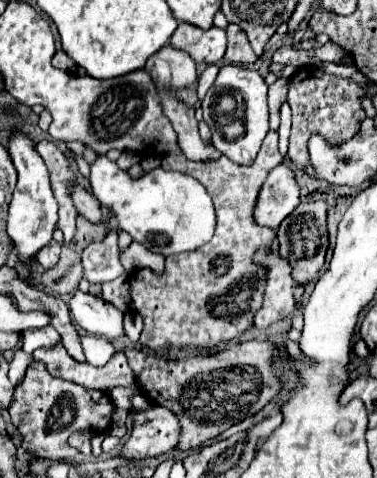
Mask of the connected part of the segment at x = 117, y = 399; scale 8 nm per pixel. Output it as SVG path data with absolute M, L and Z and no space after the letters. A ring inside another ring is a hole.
M130 385L130 387L116 387L112 389L112 397L114 397L114 405L116 407L122 407L122 409L128 409L130 407L130 393L140 393L136 385Z

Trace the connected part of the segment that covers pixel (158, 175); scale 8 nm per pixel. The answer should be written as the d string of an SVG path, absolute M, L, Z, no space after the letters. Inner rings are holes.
M98 155L90 165L90 185L94 197L104 207L114 211L118 227L130 233L134 241L146 245L148 249L154 249L154 253L168 257L172 253L192 251L206 245L214 235L214 205L200 181L190 175L158 167L140 179L132 179L106 155Z

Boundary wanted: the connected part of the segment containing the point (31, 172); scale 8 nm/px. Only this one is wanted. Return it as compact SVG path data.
M14 133L10 137L8 151L10 151L14 167L18 171L18 185L16 185L14 199L10 203L10 215L8 215L8 235L14 241L14 249L18 251L18 259L24 265L32 265L32 261L36 259L36 253L44 245L48 245L50 239L52 239L54 225L56 225L56 219L58 219L56 217L58 203L56 203L56 199L52 195L52 189L50 189L48 169L46 169L42 157L36 153L28 135Z

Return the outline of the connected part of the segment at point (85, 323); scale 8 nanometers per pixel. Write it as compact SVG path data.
M76 291L70 299L70 311L76 323L92 333L92 335L106 335L106 337L120 337L124 335L124 313L118 311L114 305L106 303L104 299Z

